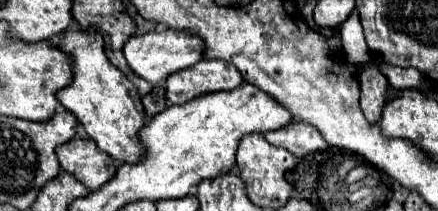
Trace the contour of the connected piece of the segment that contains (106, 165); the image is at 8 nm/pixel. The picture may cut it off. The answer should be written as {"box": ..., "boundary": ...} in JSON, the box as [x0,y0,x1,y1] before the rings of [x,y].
{"box":[56,137,118,191],"boundary":[[[76,137],[60,145],[56,149],[56,155],[62,169],[72,173],[90,191],[110,181],[118,169],[118,161],[114,161],[108,153],[100,151],[92,139]]]}

